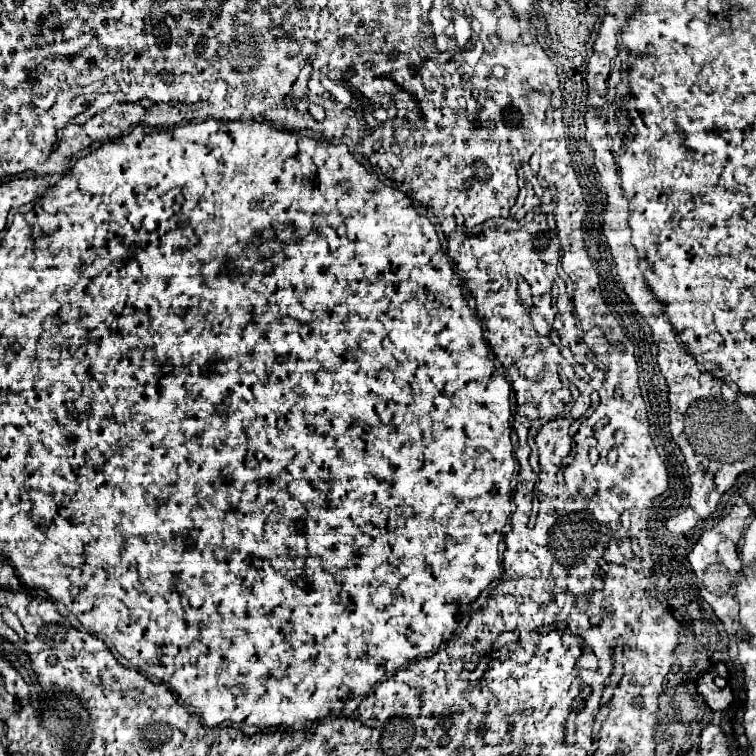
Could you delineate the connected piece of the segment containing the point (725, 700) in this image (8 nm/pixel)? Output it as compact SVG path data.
M715 664L715 668L703 674L697 682L699 694L705 698L711 710L729 710L733 702L733 692L729 688L729 672L725 664Z

